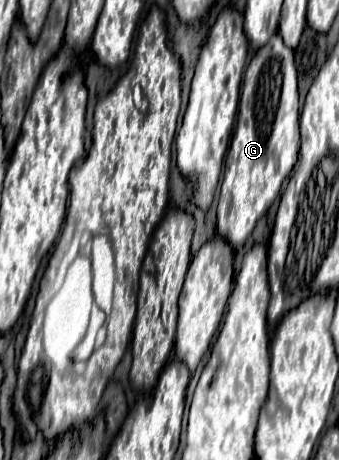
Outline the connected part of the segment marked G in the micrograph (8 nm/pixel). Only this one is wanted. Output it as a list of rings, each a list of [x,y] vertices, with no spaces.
[[[279,35],[255,53],[243,73],[243,87],[239,99],[239,113],[235,131],[231,137],[229,151],[225,155],[221,195],[217,205],[217,233],[229,241],[231,247],[241,247],[251,235],[255,221],[265,215],[275,197],[279,195],[281,183],[291,173],[299,151],[299,93],[297,93],[297,67],[293,49],[289,49]]]

